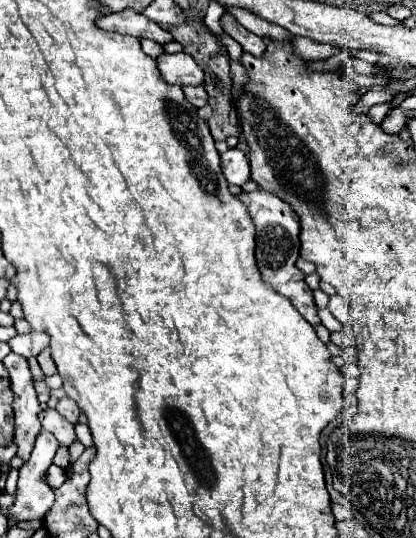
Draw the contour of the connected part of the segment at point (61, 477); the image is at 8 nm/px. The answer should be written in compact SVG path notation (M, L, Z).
M52 464L48 469L48 485L56 489L62 485L66 481L65 470L58 467L55 464Z

